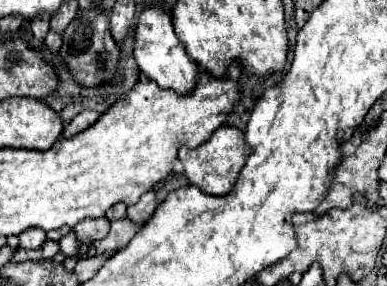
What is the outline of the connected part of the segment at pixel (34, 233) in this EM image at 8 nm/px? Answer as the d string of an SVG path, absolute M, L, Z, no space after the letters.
M26 229L24 233L20 233L20 247L22 249L38 249L42 243L46 241L46 233L44 229Z

